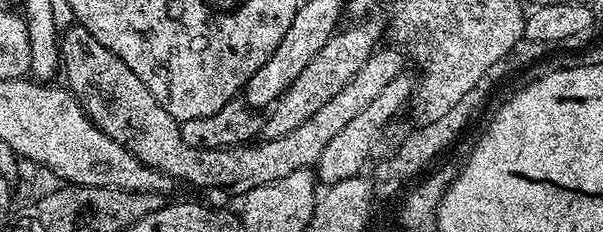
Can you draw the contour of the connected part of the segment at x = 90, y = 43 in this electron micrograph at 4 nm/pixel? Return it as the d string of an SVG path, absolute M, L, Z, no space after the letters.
M75 22L61 33L60 47L62 49L60 68L64 76L66 72L65 87L78 97L86 117L100 131L108 134L108 138L120 142L120 146L127 148L144 166L163 172L171 181L183 180L194 188L223 188L224 191L231 192L235 198L241 198L247 192L256 190L256 186L268 186L268 182L288 178L288 174L296 174L296 170L313 169L318 163L320 154L324 154L324 146L328 146L328 142L332 142L332 138L340 134L340 130L344 130L344 126L348 126L352 118L357 118L380 95L380 90L384 90L384 86L392 82L392 78L401 76L404 72L403 53L394 46L379 47L370 55L368 62L364 62L364 67L356 74L356 78L352 78L352 82L348 82L348 86L344 86L344 90L336 94L336 98L331 98L325 106L320 106L320 110L316 110L316 114L312 114L308 122L296 126L296 130L284 134L284 138L259 139L257 142L247 142L237 148L197 148L184 142L179 121L174 120L172 114L168 114L168 110L160 106L144 82L116 54L100 46L100 42L96 42L96 38L92 38L92 34L88 34L88 30L81 24Z

